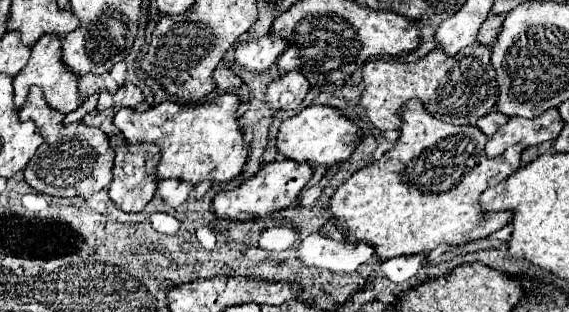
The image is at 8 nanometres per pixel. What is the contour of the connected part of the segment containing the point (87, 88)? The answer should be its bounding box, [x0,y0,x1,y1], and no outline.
[79,74,117,100]

